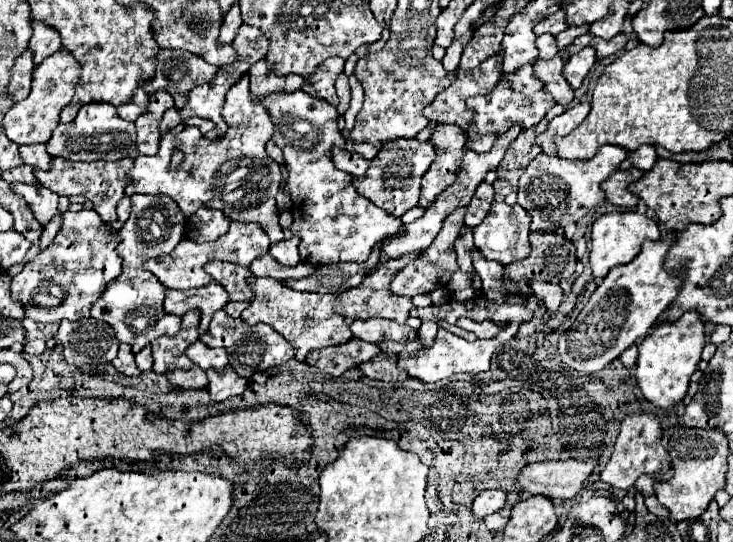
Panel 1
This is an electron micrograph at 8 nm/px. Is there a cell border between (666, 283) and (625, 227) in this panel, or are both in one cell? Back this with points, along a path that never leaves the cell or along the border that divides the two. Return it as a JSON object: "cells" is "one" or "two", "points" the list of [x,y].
{"cells":"two","points":[[599,281],[607,277],[611,268],[628,264],[631,260],[634,260],[641,253],[643,244],[646,241],[656,242],[660,240]]}

